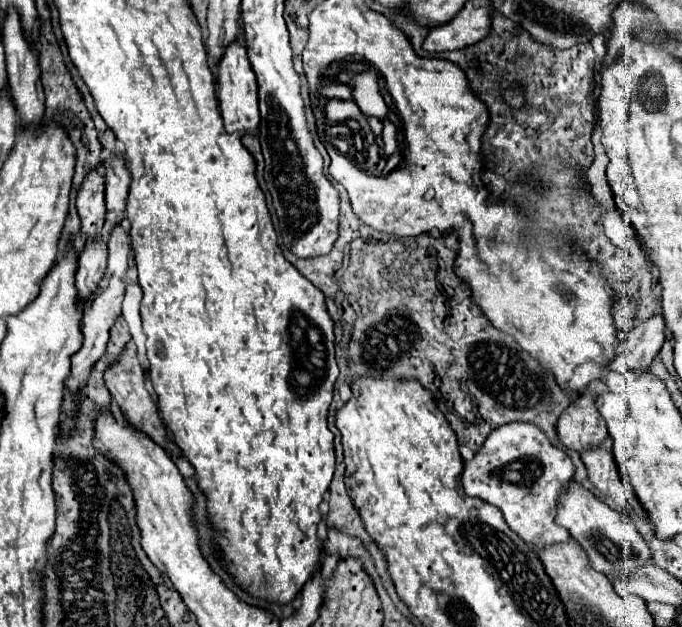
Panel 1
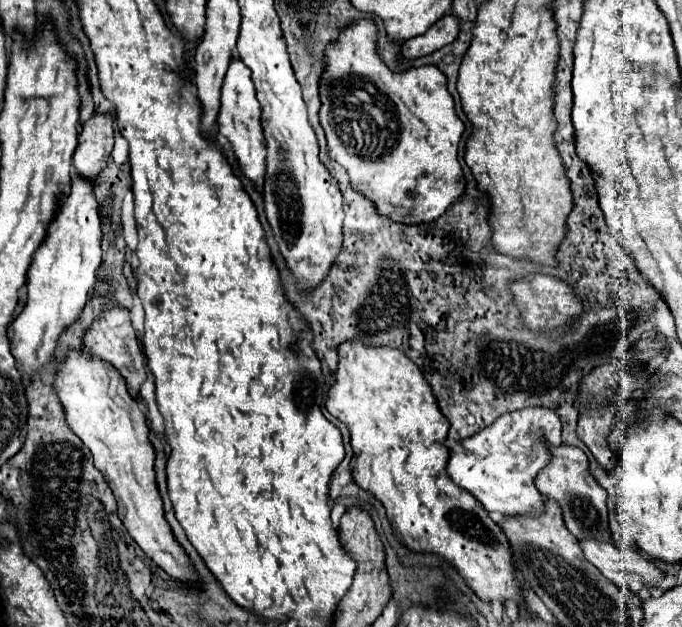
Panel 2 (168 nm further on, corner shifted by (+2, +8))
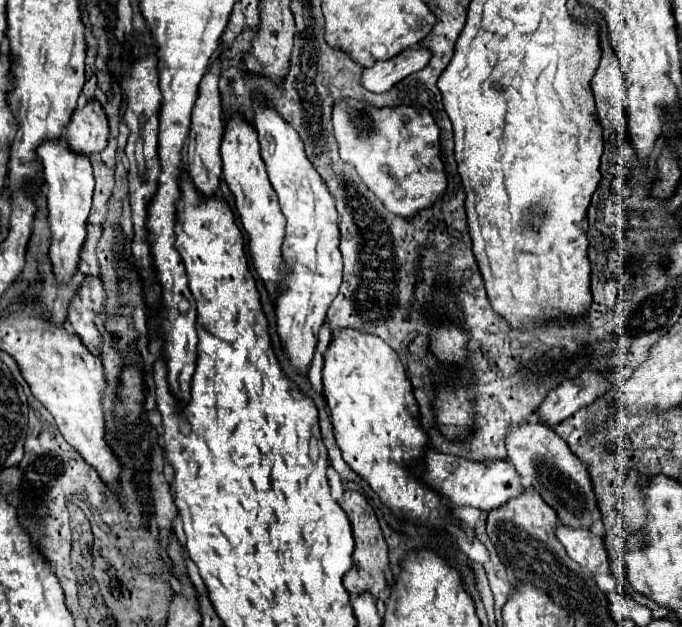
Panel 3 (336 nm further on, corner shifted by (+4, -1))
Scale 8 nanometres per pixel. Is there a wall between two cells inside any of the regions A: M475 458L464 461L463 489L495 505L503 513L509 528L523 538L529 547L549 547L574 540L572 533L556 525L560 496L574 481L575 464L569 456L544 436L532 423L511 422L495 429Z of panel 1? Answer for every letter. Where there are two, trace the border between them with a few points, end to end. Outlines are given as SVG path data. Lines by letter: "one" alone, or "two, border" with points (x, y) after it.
A: one

